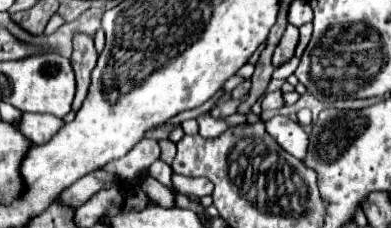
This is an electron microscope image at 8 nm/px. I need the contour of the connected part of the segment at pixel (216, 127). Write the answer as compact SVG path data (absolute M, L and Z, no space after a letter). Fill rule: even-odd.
M210 112L198 116L196 120L198 120L198 124L200 124L200 134L202 134L202 136L218 136L218 134L222 134L224 130L228 130L228 124L222 122L222 120L212 118Z

